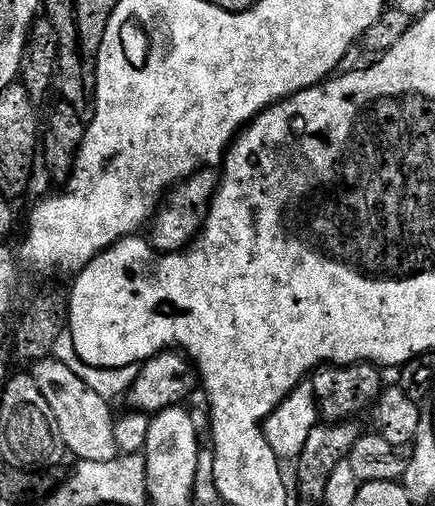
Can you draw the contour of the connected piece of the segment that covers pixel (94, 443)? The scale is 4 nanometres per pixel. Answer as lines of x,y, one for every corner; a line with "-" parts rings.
53,358
42,360
32,369
31,375
39,390
43,390
43,398
47,398
47,406
51,406
55,422
59,422
59,434
70,457
78,456
78,461
104,466
118,459
115,415
109,409
110,401
106,397
95,394
95,390
87,387
77,375
71,374
67,366
58,364

